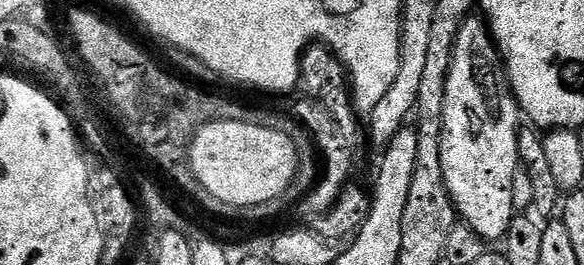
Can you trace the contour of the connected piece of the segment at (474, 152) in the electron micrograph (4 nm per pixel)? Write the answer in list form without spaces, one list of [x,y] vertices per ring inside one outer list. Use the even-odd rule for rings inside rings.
[[[468,16],[464,18],[453,48],[453,64],[449,68],[449,80],[445,86],[443,131],[439,137],[439,143],[441,144],[441,172],[445,172],[445,188],[449,192],[451,203],[455,205],[456,215],[462,222],[469,224],[469,228],[473,228],[473,232],[477,232],[477,236],[481,236],[484,242],[495,244],[503,239],[509,224],[517,216],[517,211],[513,204],[513,172],[521,169],[519,149],[517,148],[517,136],[521,129],[521,111],[515,99],[515,93],[511,90],[511,84],[507,80],[507,72],[503,65],[503,58],[499,54],[499,47],[496,46],[494,38],[491,37],[491,28],[482,17],[475,17]]]

